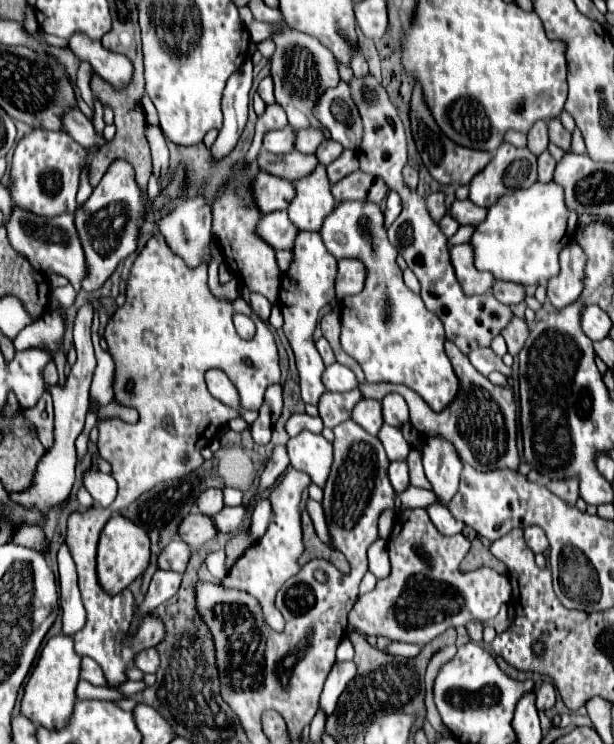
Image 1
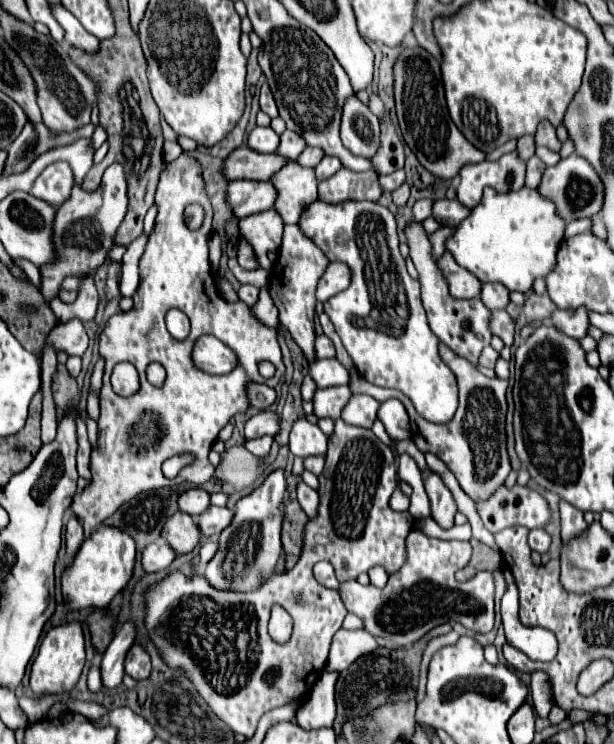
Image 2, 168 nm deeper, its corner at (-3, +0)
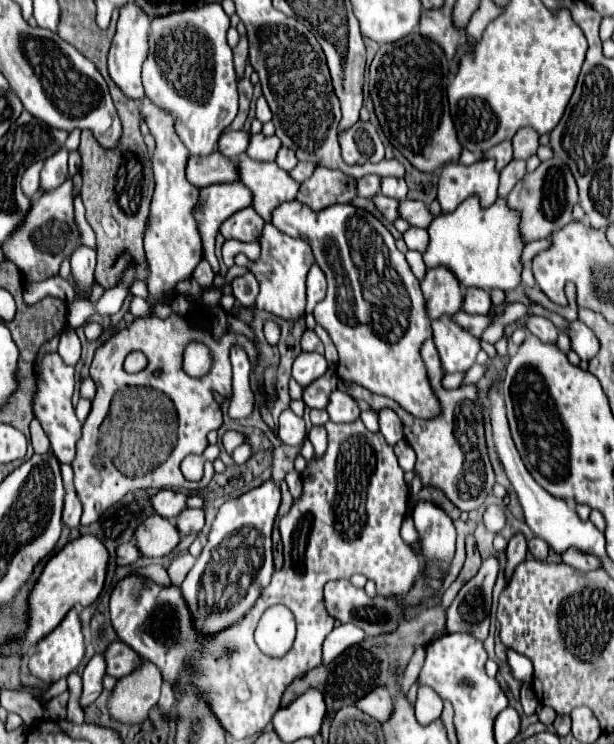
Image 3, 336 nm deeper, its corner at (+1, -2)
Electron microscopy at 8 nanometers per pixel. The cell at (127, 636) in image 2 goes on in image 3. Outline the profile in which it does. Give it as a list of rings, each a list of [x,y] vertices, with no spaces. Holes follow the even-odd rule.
[[[100,652],[100,654],[96,654],[90,662],[88,662],[88,666],[84,668],[84,674],[82,674],[82,680],[84,680],[84,690],[82,690],[82,698],[80,698],[80,704],[82,704],[82,708],[86,708],[86,706],[90,706],[98,696],[100,696],[100,692],[102,692],[102,680],[104,680],[104,668],[106,668],[106,664],[104,664],[104,652]]]

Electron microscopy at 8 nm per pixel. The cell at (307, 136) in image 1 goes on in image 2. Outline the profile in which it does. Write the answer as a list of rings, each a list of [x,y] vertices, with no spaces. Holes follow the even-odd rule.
[[[286,130],[286,132],[280,134],[280,144],[276,148],[276,154],[284,156],[288,160],[296,160],[300,150],[304,150],[304,148],[306,148],[304,140],[298,134],[292,134],[290,130]]]

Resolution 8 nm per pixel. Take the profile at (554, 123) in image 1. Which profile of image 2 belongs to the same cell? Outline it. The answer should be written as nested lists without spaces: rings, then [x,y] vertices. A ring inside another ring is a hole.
[[[540,122],[538,130],[534,134],[534,142],[536,142],[536,146],[546,146],[554,152],[558,152],[562,146],[562,142],[556,138],[556,128],[550,122]]]

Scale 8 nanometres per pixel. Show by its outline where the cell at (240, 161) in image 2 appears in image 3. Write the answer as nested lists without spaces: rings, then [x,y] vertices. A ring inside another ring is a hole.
[[[214,150],[210,156],[190,156],[186,178],[198,188],[222,182],[238,182],[238,164],[228,160],[218,150]]]

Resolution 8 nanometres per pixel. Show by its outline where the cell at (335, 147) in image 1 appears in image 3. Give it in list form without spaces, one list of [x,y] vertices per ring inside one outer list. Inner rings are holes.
[[[282,148],[278,152],[278,158],[276,158],[276,164],[284,170],[292,170],[296,164],[298,164],[298,158],[296,158],[296,152],[290,150],[290,148]]]

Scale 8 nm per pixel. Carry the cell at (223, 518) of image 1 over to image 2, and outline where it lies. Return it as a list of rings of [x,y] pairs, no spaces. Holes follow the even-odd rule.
[[[210,506],[204,514],[200,514],[198,528],[200,528],[202,536],[218,536],[220,530],[224,530],[224,526],[228,526],[228,522],[232,522],[232,512],[228,508]]]

